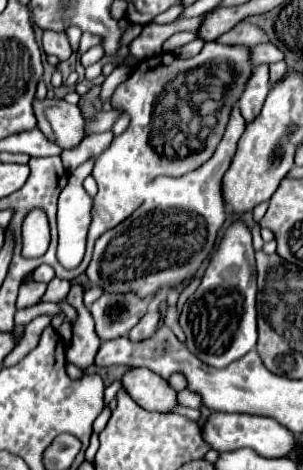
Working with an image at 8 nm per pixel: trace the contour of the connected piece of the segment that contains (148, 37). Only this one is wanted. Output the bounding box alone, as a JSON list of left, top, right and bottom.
[128,17,202,59]

